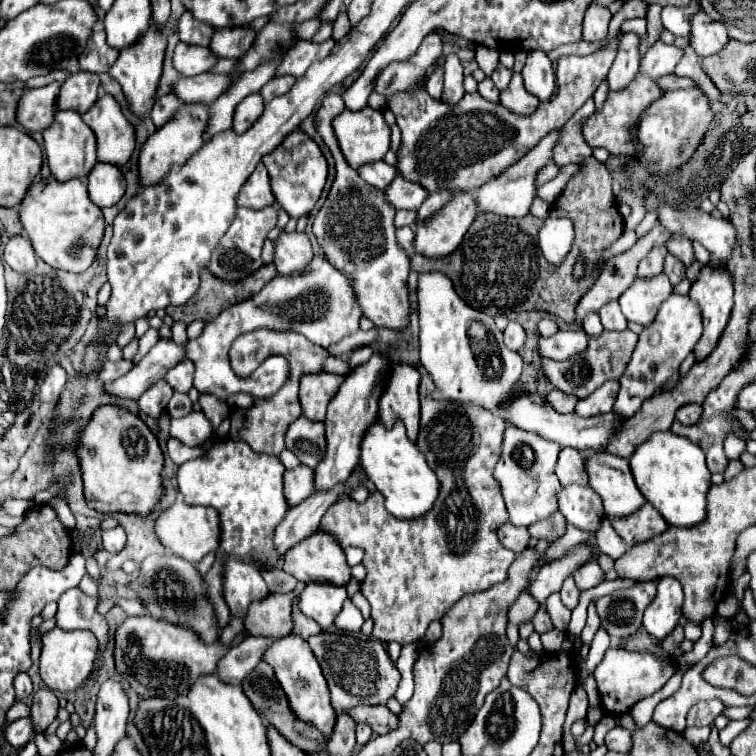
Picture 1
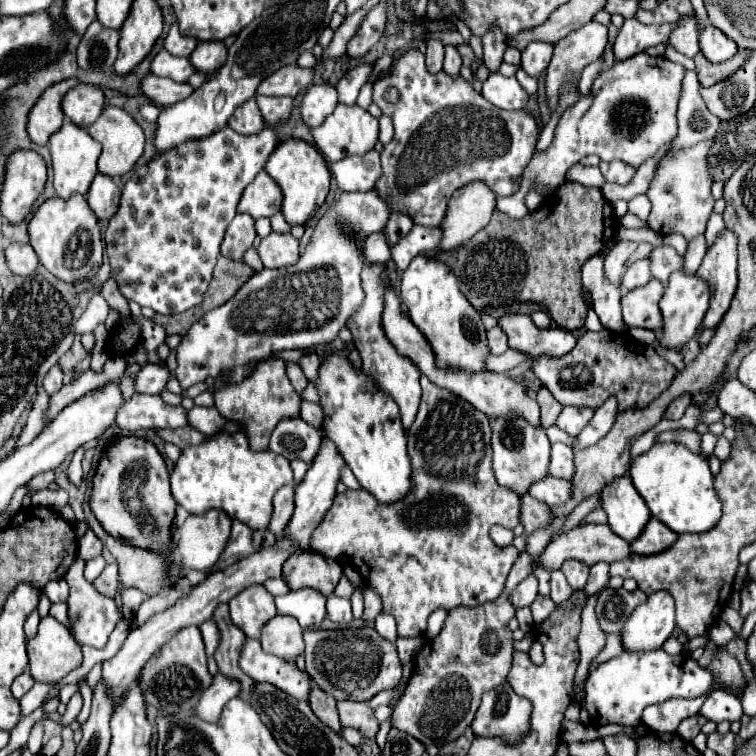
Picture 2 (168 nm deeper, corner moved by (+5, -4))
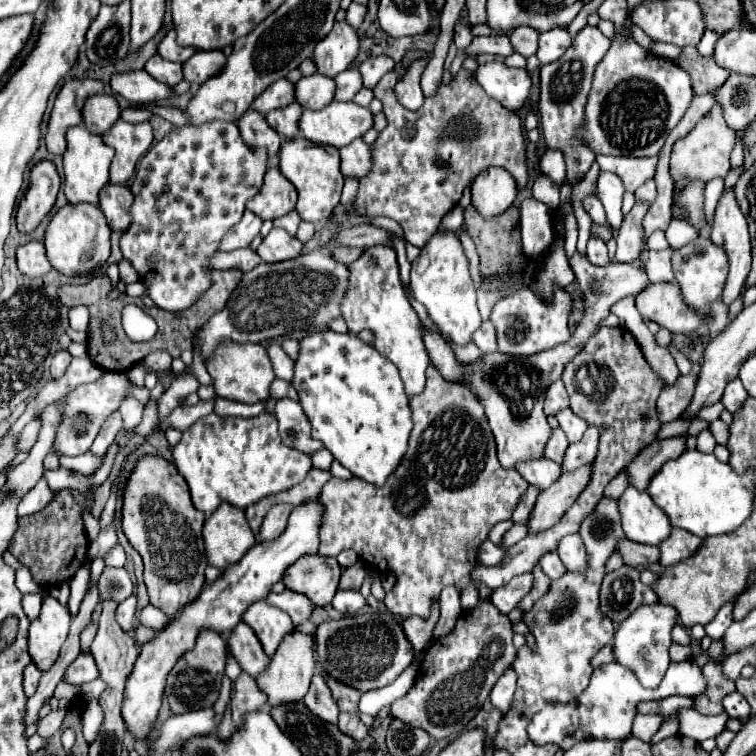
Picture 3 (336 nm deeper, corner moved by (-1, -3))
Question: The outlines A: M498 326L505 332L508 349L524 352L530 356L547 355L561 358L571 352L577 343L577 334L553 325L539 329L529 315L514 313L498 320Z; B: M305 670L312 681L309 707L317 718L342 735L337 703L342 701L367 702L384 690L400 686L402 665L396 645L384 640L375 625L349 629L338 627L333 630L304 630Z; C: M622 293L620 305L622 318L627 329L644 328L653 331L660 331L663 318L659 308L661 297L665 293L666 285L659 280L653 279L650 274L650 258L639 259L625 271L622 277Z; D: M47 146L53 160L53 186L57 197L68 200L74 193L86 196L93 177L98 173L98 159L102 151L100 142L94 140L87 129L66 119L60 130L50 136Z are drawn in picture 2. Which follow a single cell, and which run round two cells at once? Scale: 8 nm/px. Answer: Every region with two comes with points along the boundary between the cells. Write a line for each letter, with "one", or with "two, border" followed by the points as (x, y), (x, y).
A: one
B: two, border (312, 683), (329, 694), (337, 702)
C: two, border (652, 279), (643, 285), (625, 291)
D: one

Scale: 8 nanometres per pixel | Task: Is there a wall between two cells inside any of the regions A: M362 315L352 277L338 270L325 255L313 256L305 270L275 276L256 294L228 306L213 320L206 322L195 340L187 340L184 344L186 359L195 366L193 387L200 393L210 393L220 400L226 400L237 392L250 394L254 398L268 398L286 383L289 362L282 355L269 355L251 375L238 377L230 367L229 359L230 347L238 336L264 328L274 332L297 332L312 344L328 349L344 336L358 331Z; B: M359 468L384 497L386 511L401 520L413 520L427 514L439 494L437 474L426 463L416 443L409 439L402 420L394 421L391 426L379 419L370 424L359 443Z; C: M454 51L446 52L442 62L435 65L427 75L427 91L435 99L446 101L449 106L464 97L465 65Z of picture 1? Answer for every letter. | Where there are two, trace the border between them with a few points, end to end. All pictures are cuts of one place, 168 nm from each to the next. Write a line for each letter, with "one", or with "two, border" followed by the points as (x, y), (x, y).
A: one
B: one
C: two, border (442, 62), (444, 74), (440, 97)

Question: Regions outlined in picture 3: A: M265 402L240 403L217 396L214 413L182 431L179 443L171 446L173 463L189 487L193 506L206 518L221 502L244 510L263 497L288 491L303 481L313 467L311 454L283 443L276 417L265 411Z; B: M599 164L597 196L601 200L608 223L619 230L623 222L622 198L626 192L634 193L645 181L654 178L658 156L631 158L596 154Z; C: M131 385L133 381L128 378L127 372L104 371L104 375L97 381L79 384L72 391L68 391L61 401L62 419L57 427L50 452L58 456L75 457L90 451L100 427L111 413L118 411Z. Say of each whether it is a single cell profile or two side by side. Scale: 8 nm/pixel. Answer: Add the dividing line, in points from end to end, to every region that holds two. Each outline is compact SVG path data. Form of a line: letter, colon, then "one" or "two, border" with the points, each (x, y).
A: two, border (265, 411), (249, 417), (230, 415), (223, 417), (214, 413)
B: two, border (600, 171), (607, 170), (613, 172), (623, 183), (623, 188), (626, 191)
C: one

